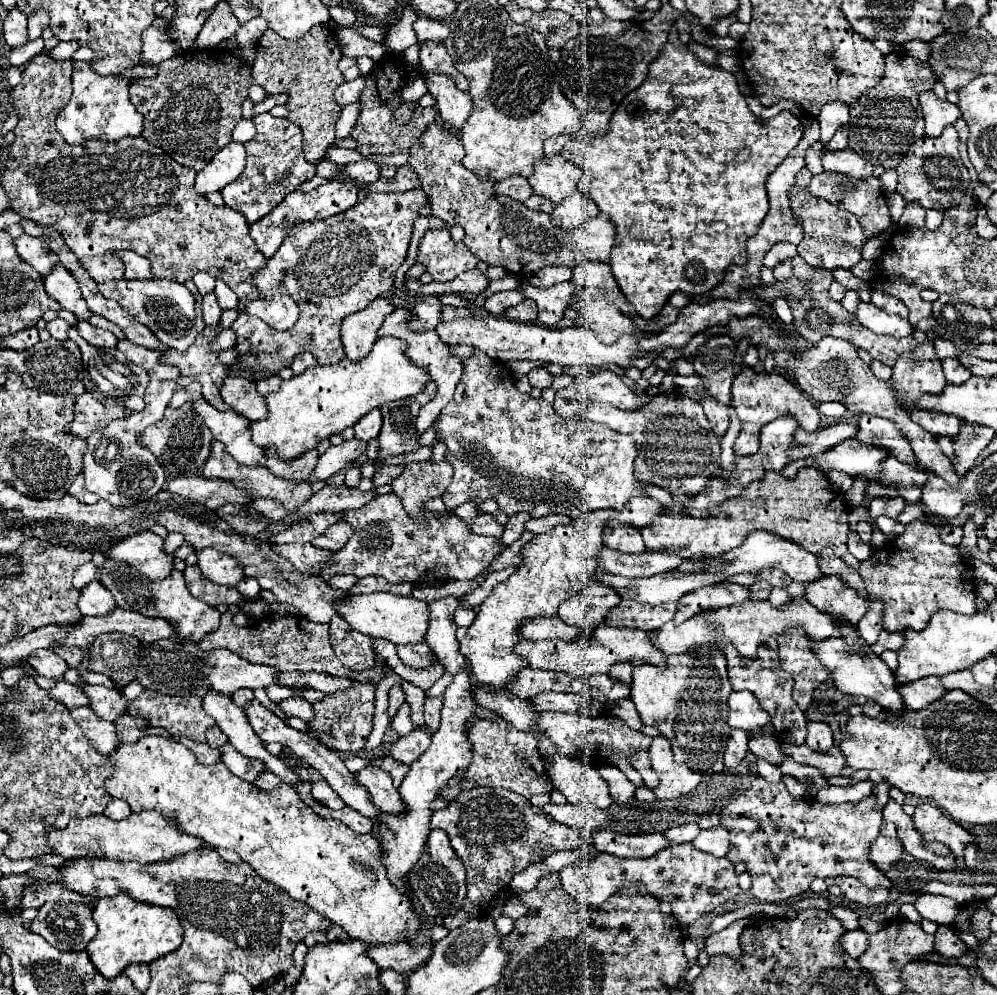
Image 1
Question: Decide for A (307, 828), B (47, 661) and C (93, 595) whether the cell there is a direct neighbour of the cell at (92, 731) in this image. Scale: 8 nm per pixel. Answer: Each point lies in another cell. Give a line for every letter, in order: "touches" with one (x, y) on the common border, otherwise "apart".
A: touches (114, 750)
B: apart
C: apart

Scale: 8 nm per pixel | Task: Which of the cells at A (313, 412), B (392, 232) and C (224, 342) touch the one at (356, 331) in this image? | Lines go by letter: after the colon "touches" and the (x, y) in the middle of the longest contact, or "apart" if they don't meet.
A: touches (366, 354)
B: touches (349, 315)
C: apart

